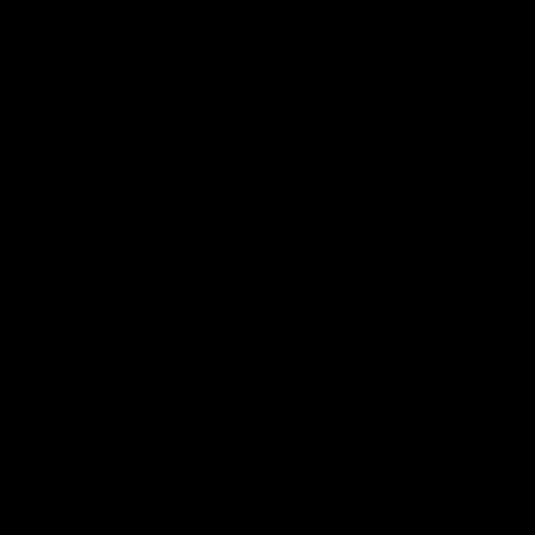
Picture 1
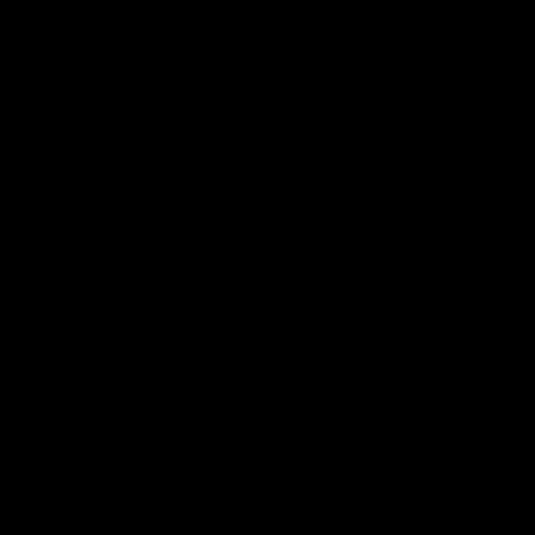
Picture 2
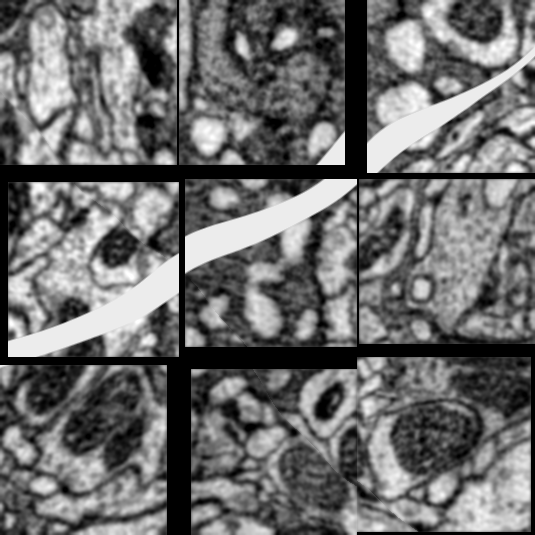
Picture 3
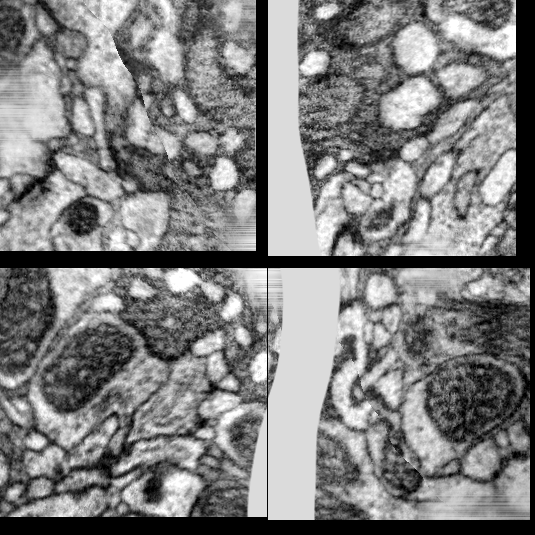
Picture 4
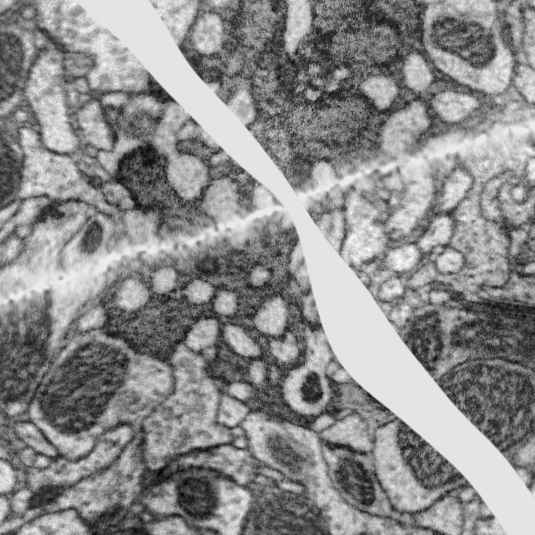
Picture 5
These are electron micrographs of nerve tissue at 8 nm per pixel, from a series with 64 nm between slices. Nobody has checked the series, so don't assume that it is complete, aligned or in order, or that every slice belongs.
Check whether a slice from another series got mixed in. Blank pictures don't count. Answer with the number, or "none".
none

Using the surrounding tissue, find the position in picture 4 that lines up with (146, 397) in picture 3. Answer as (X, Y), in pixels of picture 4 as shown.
(133, 358)

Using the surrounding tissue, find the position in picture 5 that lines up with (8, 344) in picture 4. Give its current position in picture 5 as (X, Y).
(2, 371)

